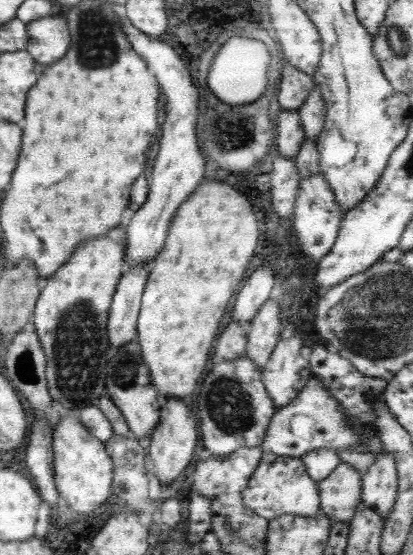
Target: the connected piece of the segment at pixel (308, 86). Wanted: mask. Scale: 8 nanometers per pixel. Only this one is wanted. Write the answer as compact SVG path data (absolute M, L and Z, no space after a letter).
M283 61L282 80L280 80L280 92L278 92L278 103L282 110L297 112L306 101L315 83L311 75L306 75Z

